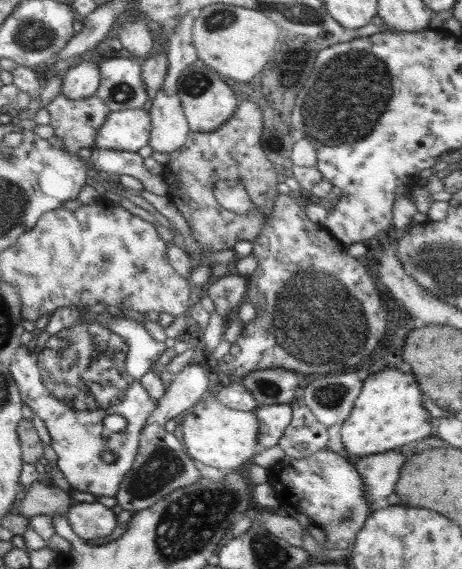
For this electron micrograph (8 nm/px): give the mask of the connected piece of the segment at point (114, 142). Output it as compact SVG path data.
M148 106L109 112L105 123L97 130L97 148L101 150L137 152L148 145L151 126Z

